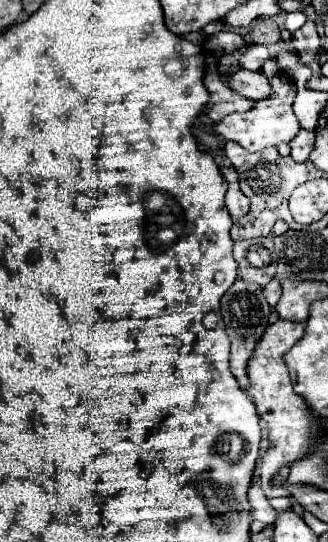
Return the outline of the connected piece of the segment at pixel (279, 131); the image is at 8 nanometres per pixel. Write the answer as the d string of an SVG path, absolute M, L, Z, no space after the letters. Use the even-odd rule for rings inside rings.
M278 73L276 77L272 77L270 83L272 83L270 99L258 101L252 111L232 113L232 115L224 117L220 123L216 123L214 131L218 135L222 135L226 141L240 143L248 151L262 151L266 147L292 141L296 137L298 129L300 129L300 123L298 123L296 115L292 113L292 101L294 101L294 95L296 95L296 85L284 73Z

